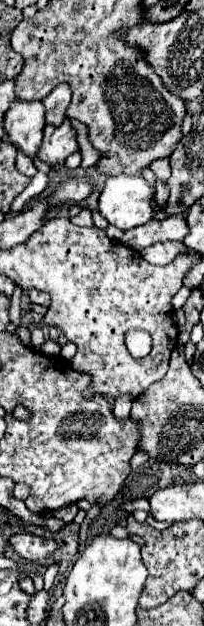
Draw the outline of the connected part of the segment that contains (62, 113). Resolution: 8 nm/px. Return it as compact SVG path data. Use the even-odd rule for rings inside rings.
M60 83L52 89L50 95L46 95L42 99L44 107L46 107L46 123L50 125L58 125L64 121L66 117L66 109L70 105L70 97L72 97L72 91L70 91L70 85L68 83Z

